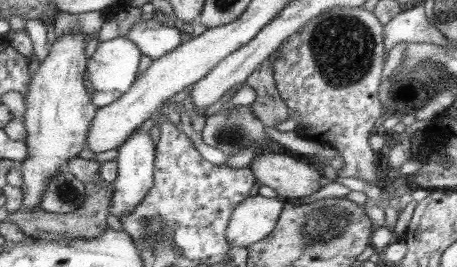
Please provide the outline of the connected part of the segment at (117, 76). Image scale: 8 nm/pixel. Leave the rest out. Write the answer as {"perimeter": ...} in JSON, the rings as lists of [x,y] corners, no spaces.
{"perimeter":[[[117,37],[108,42],[101,42],[91,59],[87,70],[87,80],[93,86],[92,102],[97,109],[113,104],[120,99],[136,82],[137,66],[141,60],[141,51],[136,42],[129,41],[127,37]]]}

